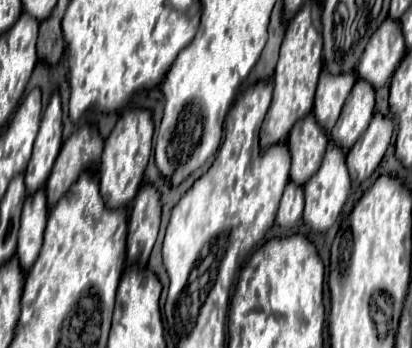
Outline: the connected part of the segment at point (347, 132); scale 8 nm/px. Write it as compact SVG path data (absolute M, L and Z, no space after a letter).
M357 80L355 90L351 90L351 98L347 98L347 106L343 106L343 114L339 122L331 130L331 142L339 146L343 152L349 152L351 146L359 140L359 136L367 130L375 108L375 90L369 82Z

